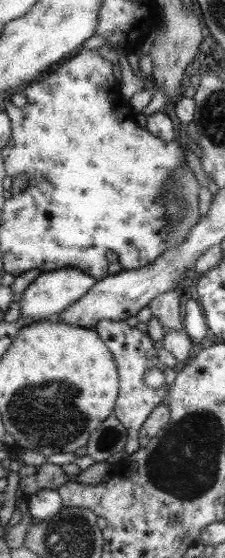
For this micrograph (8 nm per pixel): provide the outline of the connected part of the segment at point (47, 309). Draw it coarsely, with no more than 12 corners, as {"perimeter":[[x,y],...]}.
{"perimeter":[[75,267],[40,272],[17,301],[30,324],[62,313],[97,279]]}

